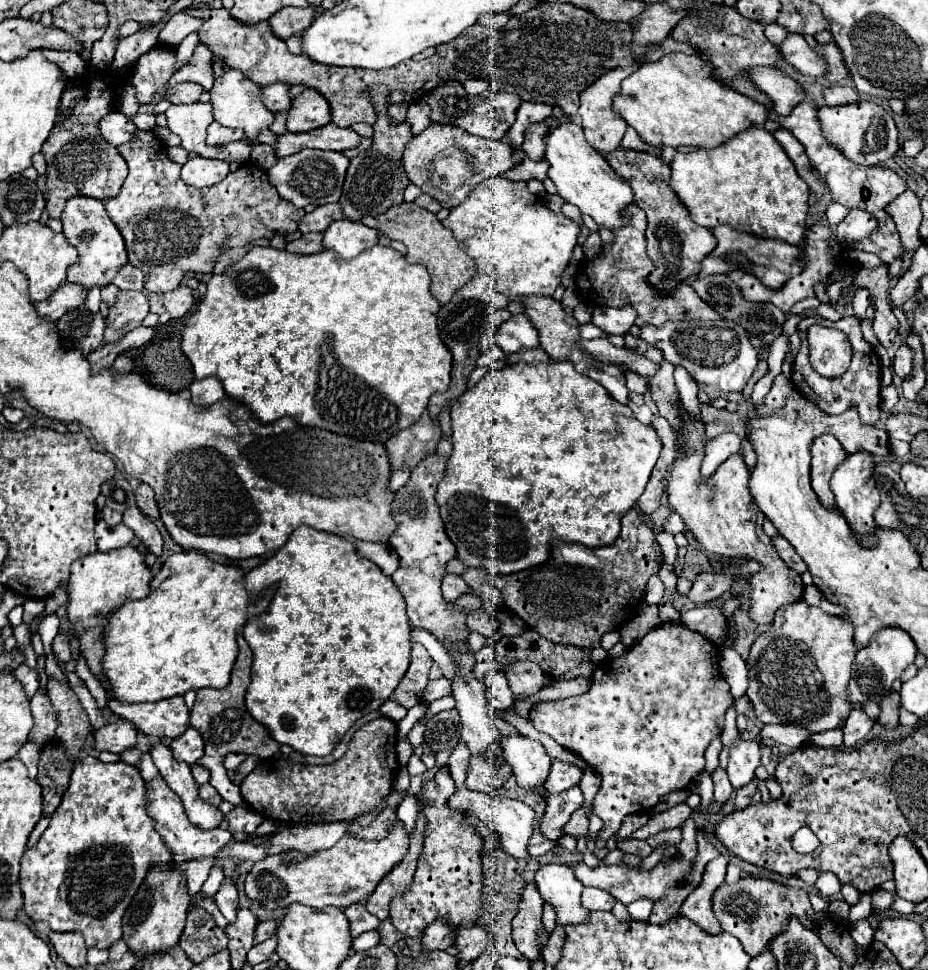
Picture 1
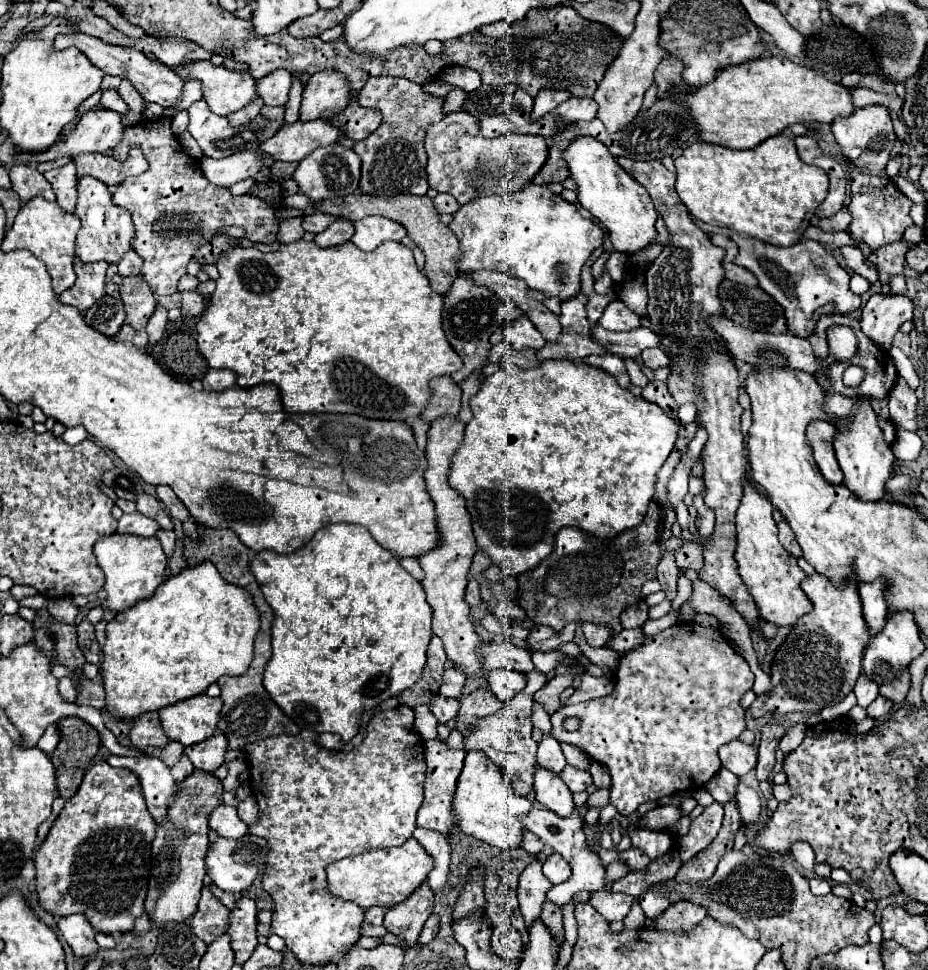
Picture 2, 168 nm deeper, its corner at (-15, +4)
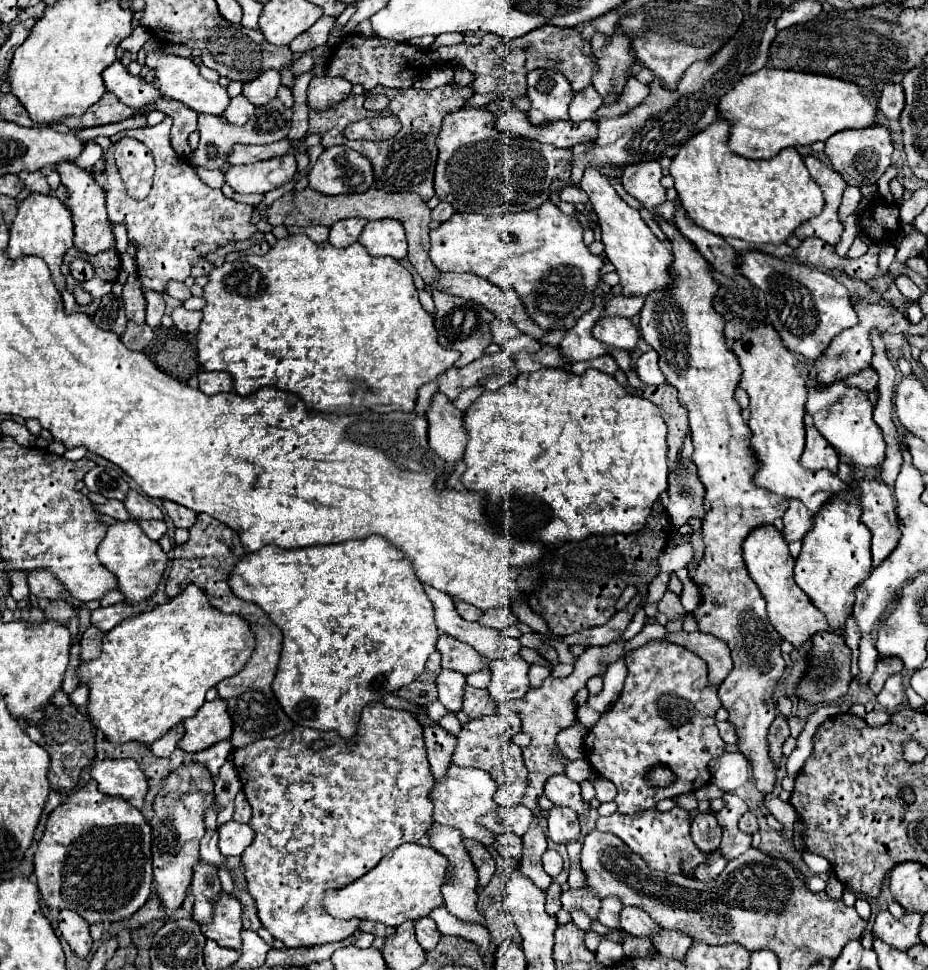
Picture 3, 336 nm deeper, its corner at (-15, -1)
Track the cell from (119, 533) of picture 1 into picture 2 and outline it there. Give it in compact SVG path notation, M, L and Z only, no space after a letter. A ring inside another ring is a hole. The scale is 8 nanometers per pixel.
M132 512L132 514L124 514L118 520L118 534L136 534L136 536L154 536L158 532L158 522L154 522L152 518L140 514L140 512Z

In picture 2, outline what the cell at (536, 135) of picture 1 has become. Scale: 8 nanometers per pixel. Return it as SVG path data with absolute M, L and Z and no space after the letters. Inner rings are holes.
M568 98L566 102L562 102L556 112L560 116L564 116L566 120L570 122L578 122L578 120L592 120L596 118L596 112L598 112L598 104L594 98Z

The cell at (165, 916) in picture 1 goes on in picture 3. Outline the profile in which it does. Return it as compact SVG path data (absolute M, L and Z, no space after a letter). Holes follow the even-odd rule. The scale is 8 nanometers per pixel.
M184 763L172 771L164 781L162 789L154 799L154 817L152 825L152 865L154 865L154 883L156 895L162 901L164 915L172 915L182 907L186 891L192 883L194 865L200 861L198 847L200 839L206 833L204 811L214 803L214 781L206 767L198 763Z

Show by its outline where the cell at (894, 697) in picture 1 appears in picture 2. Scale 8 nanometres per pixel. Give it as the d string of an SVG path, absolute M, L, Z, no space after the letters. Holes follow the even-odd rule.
M904 668L902 670L902 676L894 678L888 684L880 684L878 690L880 690L882 696L890 698L892 702L904 702L906 700L906 692L908 692L908 686L910 686L910 672L908 672L908 668Z

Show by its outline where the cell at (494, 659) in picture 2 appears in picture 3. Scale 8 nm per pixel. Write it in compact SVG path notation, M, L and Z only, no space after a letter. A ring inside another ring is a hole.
M442 635L436 641L436 649L442 653L442 667L444 669L452 669L462 675L470 675L470 673L486 671L490 667L488 657L480 655L474 647L462 643L450 635Z

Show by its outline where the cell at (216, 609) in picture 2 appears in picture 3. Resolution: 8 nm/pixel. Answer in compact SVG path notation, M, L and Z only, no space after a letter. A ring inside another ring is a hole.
M190 583L180 595L168 599L164 605L156 605L150 611L128 617L104 635L102 653L98 659L82 663L78 667L80 681L88 681L88 713L96 727L114 743L140 741L154 743L156 737L164 735L186 717L196 715L204 703L204 693L218 685L222 679L242 671L256 647L250 623L238 613L222 613L212 607L204 589Z

